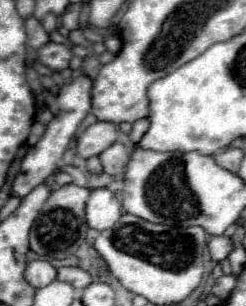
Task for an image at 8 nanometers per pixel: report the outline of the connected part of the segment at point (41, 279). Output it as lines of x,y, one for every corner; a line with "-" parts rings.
35,260
35,262
29,262
27,264
27,270
25,270
25,280
33,286
33,288
43,288
47,284
51,284
57,276
57,270
45,262
45,260

